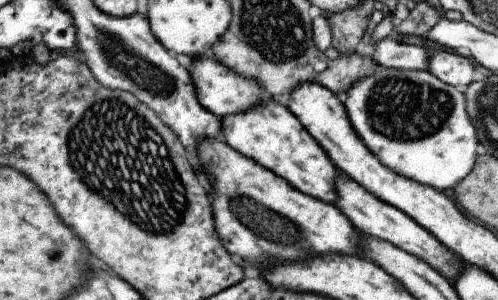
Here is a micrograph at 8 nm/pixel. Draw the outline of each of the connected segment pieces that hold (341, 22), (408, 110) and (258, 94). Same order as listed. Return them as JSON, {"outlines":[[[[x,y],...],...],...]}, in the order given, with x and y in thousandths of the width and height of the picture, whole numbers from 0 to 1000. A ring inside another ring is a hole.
{"outlines":[[[[703,30],[689,43],[655,50],[665,73],[669,137],[665,153],[685,180],[685,187],[709,183],[715,160],[739,93],[739,63],[719,53],[715,30]]],[[[757,217],[749,240],[703,283],[693,307],[695,337],[689,340],[711,433],[743,507],[793,577],[886,637],[910,627],[924,600],[932,600],[962,523],[962,467],[934,363],[928,293],[888,273],[859,230],[807,233]]],[[[406,183],[386,203],[390,233],[380,243],[396,307],[398,340],[428,383],[448,390],[490,373],[494,363],[524,343],[526,330],[542,323],[534,320],[530,293],[516,277],[512,260],[502,263],[468,243],[454,217],[442,213],[436,200]]]]}

